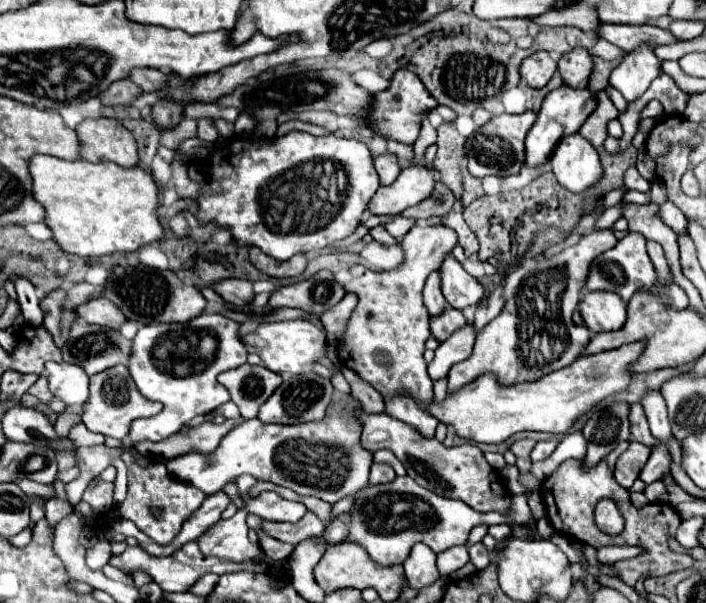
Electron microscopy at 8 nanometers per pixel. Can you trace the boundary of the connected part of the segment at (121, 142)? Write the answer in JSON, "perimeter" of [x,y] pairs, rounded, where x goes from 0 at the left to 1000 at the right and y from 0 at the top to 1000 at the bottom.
{"perimeter":[[[122,196],[108,212],[116,239],[116,262],[127,269],[161,269],[173,279],[187,279],[195,272],[193,232],[184,216],[178,216],[164,196]]]}

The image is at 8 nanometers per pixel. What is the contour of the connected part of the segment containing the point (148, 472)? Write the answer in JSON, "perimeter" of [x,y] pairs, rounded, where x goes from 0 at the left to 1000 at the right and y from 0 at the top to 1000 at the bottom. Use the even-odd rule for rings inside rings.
{"perimeter":[[[184,746],[176,750],[173,763],[181,773],[181,823],[173,833],[173,839],[167,839],[164,846],[159,846],[156,852],[150,852],[156,862],[142,862],[139,872],[156,869],[161,862],[170,859],[181,859],[187,862],[207,889],[212,889],[218,899],[224,902],[241,902],[258,879],[258,869],[283,842],[283,836],[292,829],[292,819],[269,803],[261,803],[255,796],[249,796],[246,789],[238,789],[232,766],[227,763],[215,763],[207,760],[207,773],[195,769],[190,753]],[[212,842],[227,842],[229,856],[221,859]]]}

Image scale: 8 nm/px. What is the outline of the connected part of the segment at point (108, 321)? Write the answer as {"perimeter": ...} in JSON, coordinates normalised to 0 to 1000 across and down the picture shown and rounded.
{"perimeter":[[[136,494],[136,498],[116,504],[110,514],[110,524],[113,531],[125,537],[142,537],[142,541],[161,544],[161,547],[178,534],[176,517],[164,504],[159,504],[153,494]]]}

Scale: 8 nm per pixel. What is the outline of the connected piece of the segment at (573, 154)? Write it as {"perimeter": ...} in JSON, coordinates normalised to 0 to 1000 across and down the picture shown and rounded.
{"perimeter":[[[810,222],[793,232],[782,252],[779,269],[790,305],[810,322],[827,322],[856,289],[844,245],[822,222]]]}

